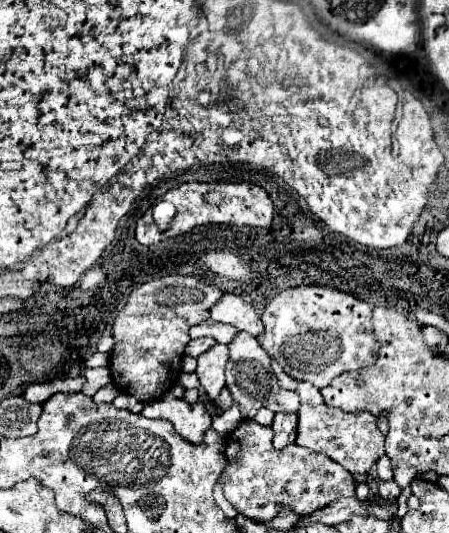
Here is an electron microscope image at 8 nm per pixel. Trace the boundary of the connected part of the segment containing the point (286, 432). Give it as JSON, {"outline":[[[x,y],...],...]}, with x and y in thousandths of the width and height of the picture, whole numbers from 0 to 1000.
{"outline":[[[615,777],[610,780],[610,837],[633,841],[659,826],[659,777]]]}

